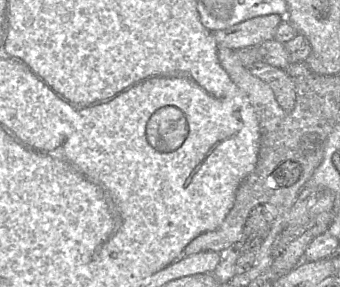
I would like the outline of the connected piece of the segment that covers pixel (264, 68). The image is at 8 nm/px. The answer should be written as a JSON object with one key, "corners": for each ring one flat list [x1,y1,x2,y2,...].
{"corners":[[263,61,256,62,247,68,254,76,270,86,277,102,283,109,291,111,294,108,296,78,289,76,285,70,271,66]]}

